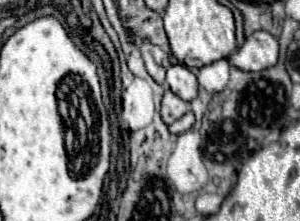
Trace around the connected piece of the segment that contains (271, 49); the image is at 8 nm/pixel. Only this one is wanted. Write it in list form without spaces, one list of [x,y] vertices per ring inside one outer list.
[[[259,30],[253,32],[243,42],[235,56],[229,56],[229,62],[239,70],[265,70],[277,64],[277,56],[279,56],[277,38],[265,30]]]

